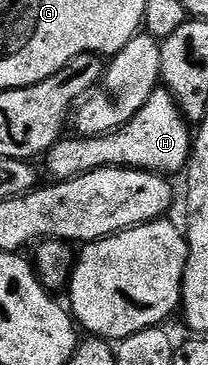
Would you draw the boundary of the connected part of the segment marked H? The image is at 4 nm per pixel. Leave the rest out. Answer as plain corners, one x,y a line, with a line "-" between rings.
165,89
154,91
152,97
148,97
144,109
140,109
140,113
136,113
136,117
132,117
132,121
128,121
118,130
109,131
107,135
73,138
59,139
58,143
52,145
52,149
46,152
44,162
46,162
46,171
51,175
49,177
51,180
75,179
84,173
92,173
96,169
104,169
105,167
135,167
141,171
155,171
158,175
174,177
177,171
178,174
185,172
192,150
191,124
186,122
186,118
182,116
182,110
178,108
169,91

